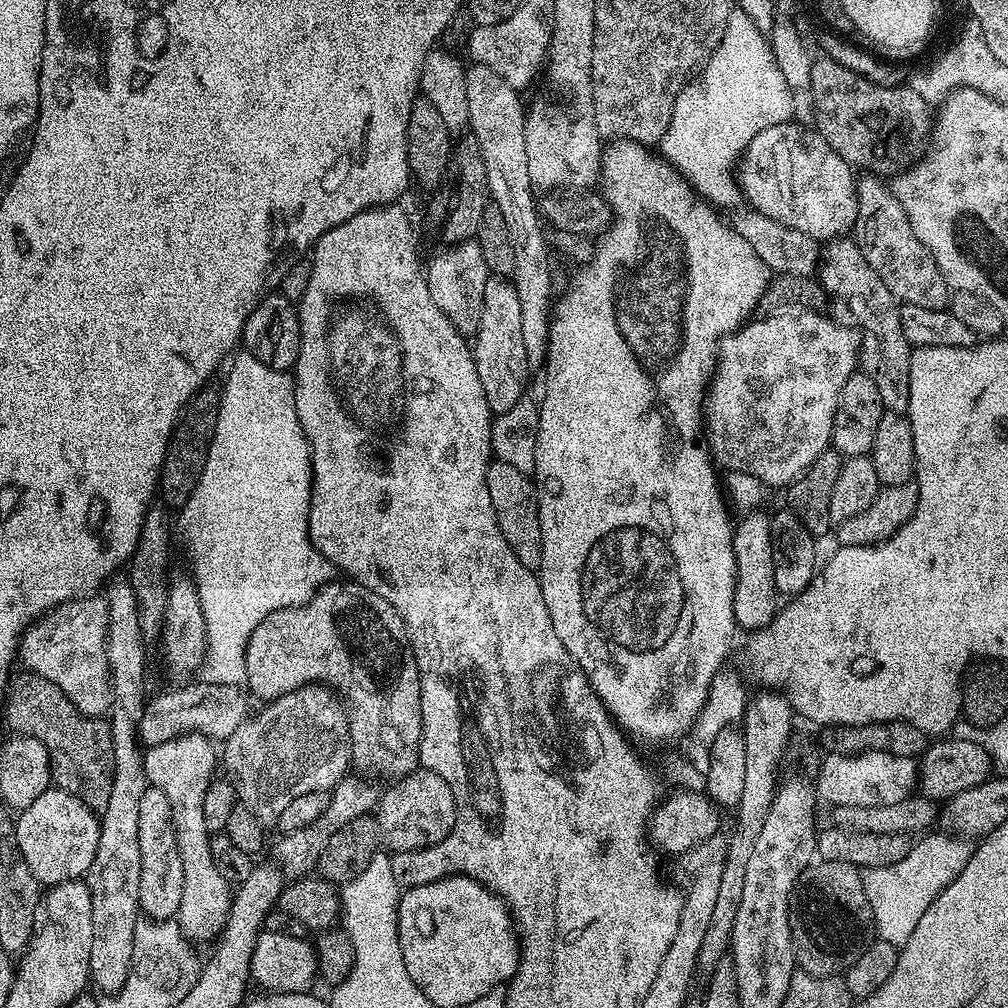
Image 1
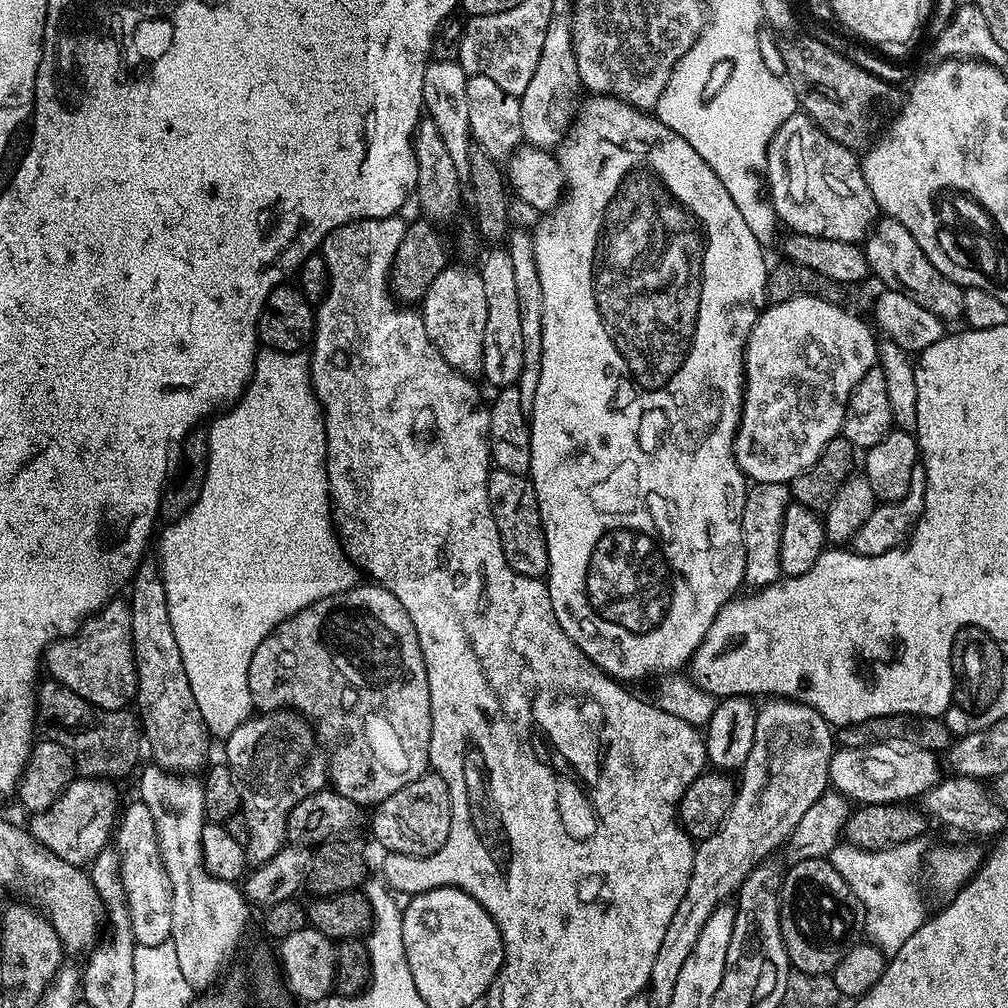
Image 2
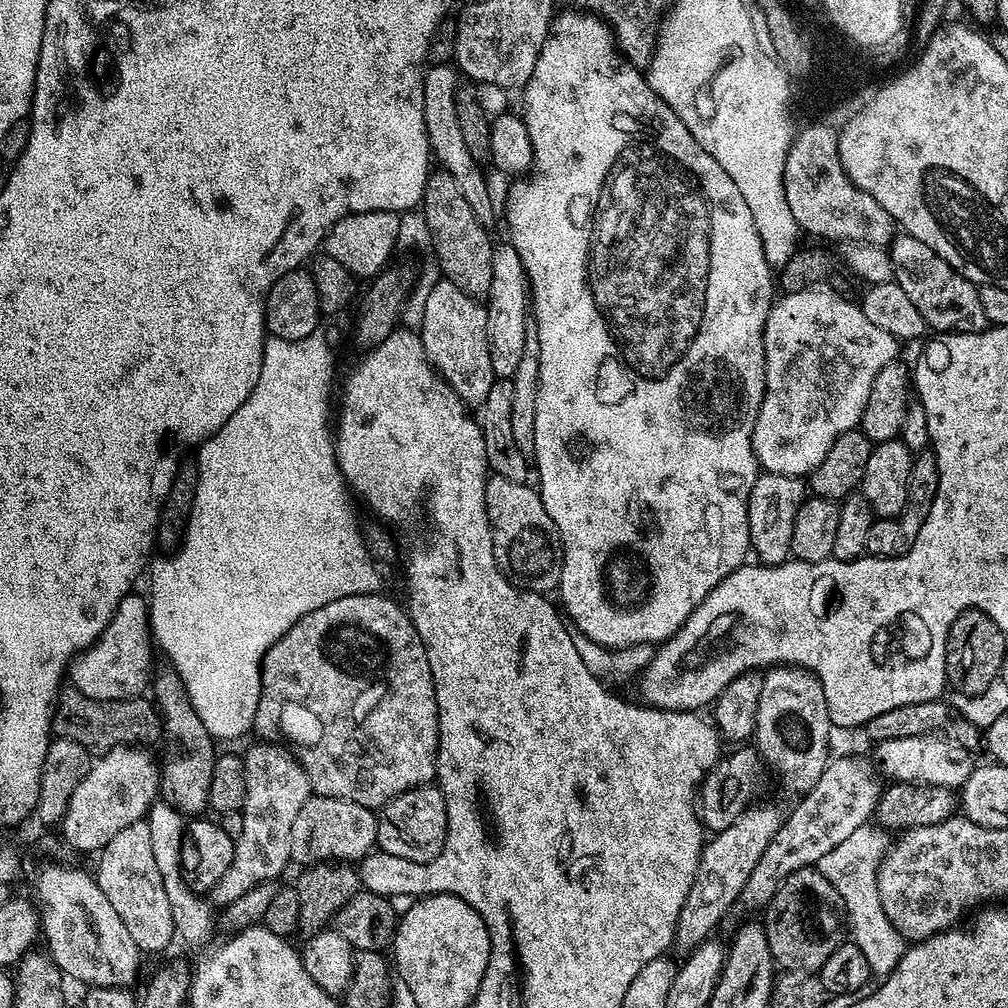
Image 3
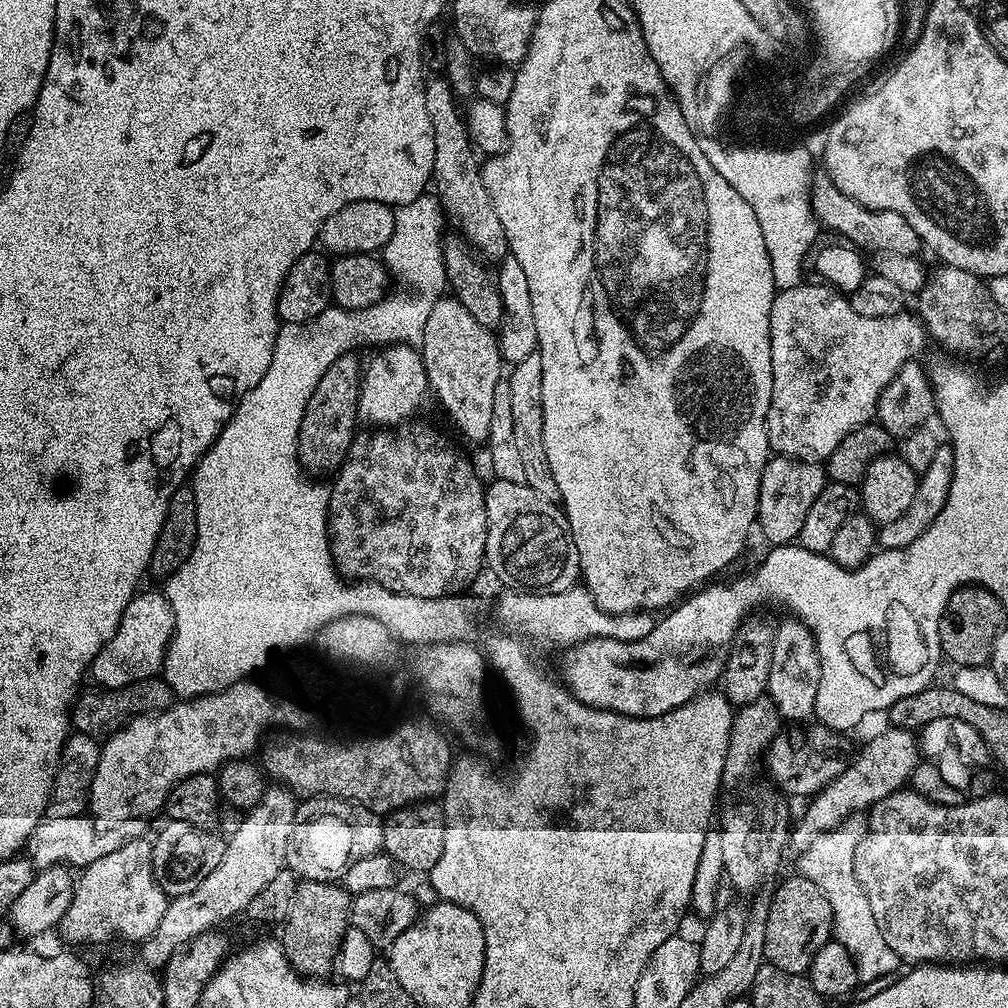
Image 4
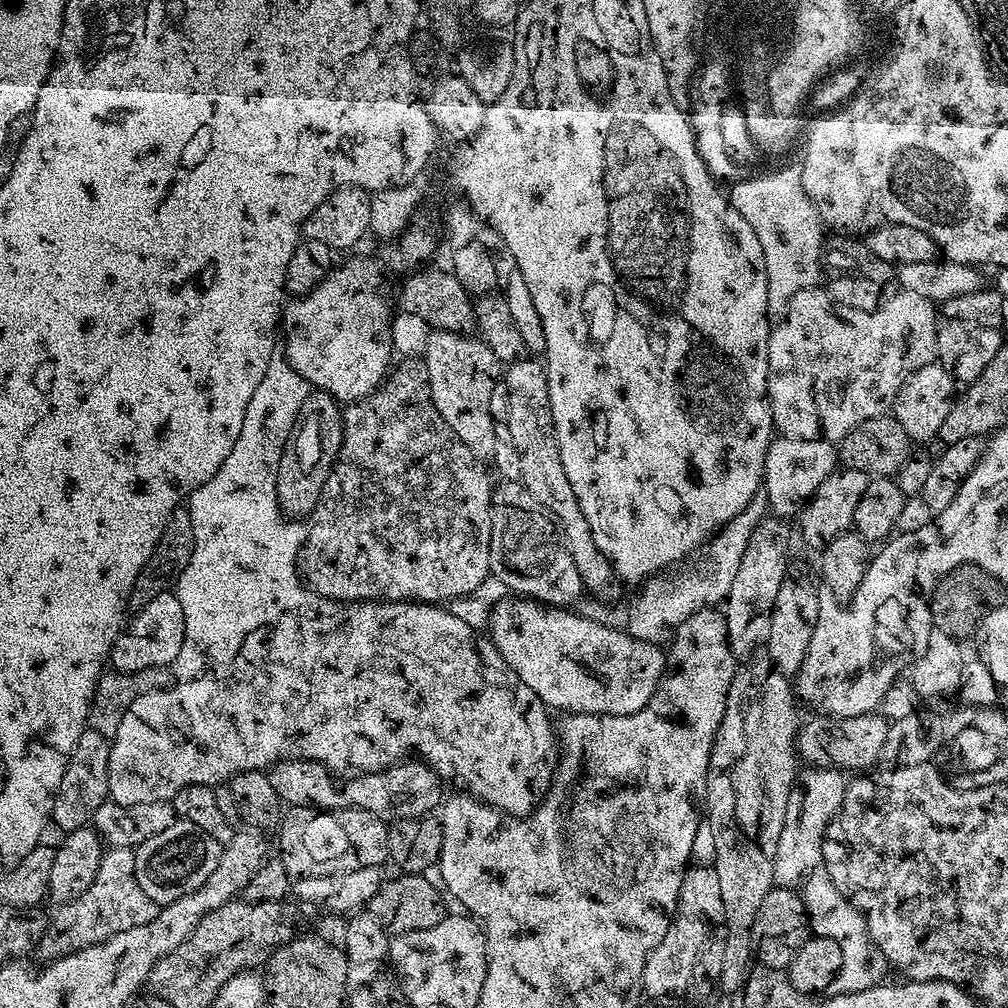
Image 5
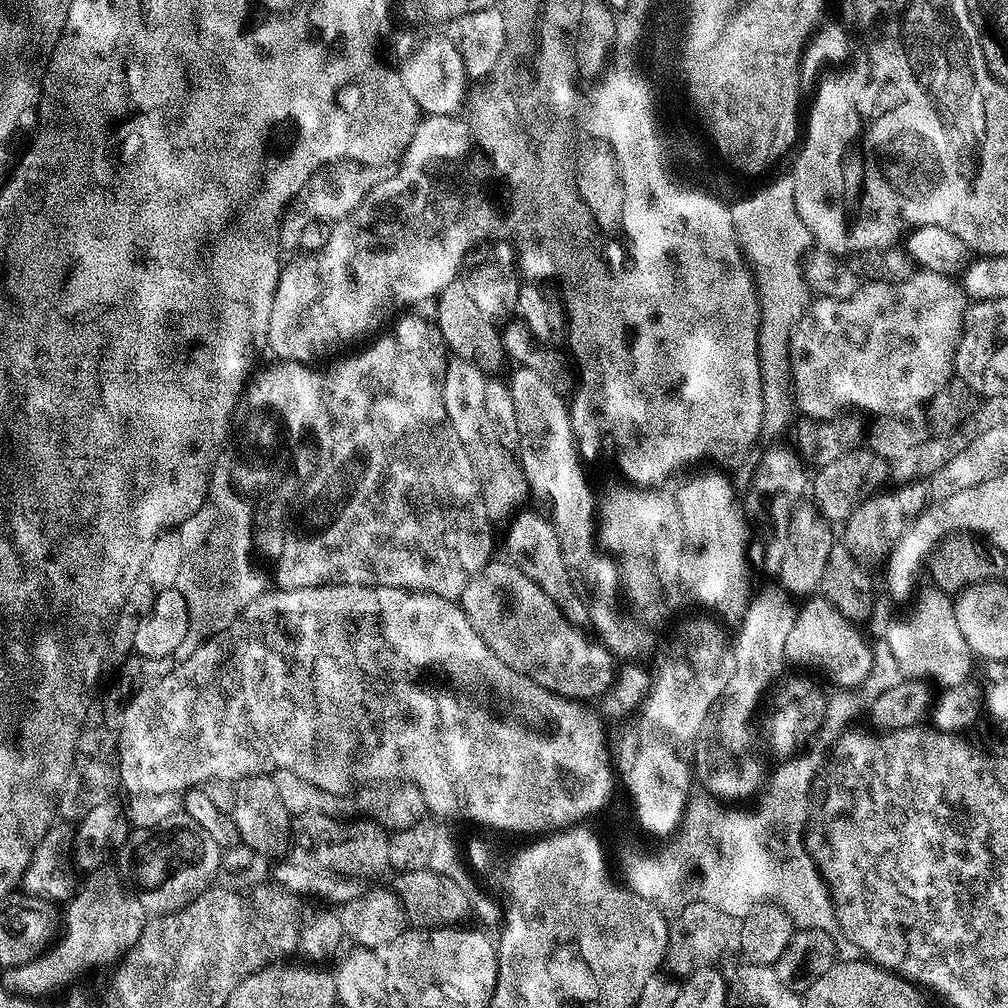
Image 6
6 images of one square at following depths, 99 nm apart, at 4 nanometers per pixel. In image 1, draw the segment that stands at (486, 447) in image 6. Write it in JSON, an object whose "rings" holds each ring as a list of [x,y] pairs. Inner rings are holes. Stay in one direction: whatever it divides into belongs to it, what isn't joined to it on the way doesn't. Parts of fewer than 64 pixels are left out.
{"rings":[[[466,240],[463,244],[444,246],[441,249],[441,252],[429,264],[428,261],[426,264],[426,279],[430,298],[434,298],[434,306],[443,310],[446,318],[450,318],[450,322],[454,322],[454,326],[465,338],[475,337],[482,318],[482,294],[486,294],[486,282],[490,275],[486,266],[486,258],[482,254],[482,246],[477,244],[475,240]]]}

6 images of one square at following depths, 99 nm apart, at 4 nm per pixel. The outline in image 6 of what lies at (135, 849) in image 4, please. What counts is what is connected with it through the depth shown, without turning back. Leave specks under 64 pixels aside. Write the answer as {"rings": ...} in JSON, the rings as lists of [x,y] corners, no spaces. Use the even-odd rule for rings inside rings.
{"rings":[[[97,870],[87,877],[88,881],[81,888],[79,885],[78,891],[67,901],[62,916],[62,931],[48,951],[3,973],[2,986],[7,992],[29,998],[48,996],[95,968],[104,968],[112,963],[115,965],[128,949],[135,946],[146,923],[144,907],[124,887],[119,875],[108,871]]]}

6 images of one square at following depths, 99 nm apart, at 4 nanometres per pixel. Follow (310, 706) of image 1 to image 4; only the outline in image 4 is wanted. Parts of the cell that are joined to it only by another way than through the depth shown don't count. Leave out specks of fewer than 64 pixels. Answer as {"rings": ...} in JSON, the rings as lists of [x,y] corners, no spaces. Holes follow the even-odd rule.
{"rings":[[[283,786],[265,787],[262,798],[253,808],[247,809],[239,831],[227,837],[222,862],[190,890],[190,894],[173,896],[166,906],[166,914],[162,914],[162,922],[158,922],[158,930],[139,945],[139,959],[153,969],[163,969],[164,963],[186,942],[190,942],[198,934],[219,929],[220,924],[227,922],[231,916],[247,913],[250,901],[265,886],[285,871],[286,842],[290,838],[290,830],[294,822],[294,814],[298,800],[293,793]]]}

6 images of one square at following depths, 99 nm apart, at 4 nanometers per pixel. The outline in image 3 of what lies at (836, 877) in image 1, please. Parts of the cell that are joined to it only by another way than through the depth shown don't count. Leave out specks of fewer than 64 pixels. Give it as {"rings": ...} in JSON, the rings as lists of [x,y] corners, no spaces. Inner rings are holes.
{"rings":[[[816,866],[794,870],[794,874],[784,879],[762,915],[772,959],[786,972],[819,973],[826,958],[846,940],[842,898]]]}

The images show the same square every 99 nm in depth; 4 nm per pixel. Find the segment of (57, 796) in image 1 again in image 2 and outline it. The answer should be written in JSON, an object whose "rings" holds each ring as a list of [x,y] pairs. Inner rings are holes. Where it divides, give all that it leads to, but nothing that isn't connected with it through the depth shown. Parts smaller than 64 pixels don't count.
{"rings":[[[76,778],[45,812],[31,817],[30,831],[47,852],[71,864],[91,865],[102,849],[109,847],[118,824],[116,788],[108,778]]]}

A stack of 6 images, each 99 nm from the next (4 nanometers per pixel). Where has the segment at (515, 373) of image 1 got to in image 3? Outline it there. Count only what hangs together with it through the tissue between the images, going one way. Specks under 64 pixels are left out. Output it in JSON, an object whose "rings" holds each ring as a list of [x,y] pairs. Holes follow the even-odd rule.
{"rings":[[[510,242],[497,243],[493,247],[490,267],[491,283],[486,297],[490,366],[496,377],[510,378],[514,370],[518,370],[518,362],[522,359],[522,350],[526,346],[526,322],[530,319],[528,275],[522,266],[522,258],[518,258],[518,250],[514,250]]]}

